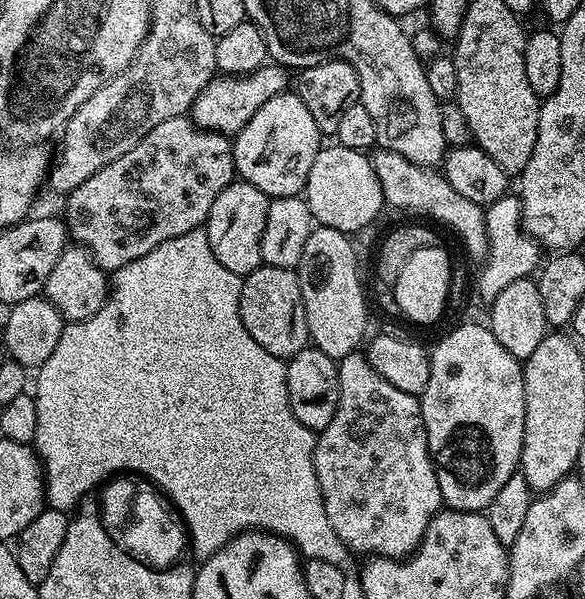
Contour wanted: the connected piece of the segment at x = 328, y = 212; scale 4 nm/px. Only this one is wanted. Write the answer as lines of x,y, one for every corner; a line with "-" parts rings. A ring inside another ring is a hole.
339,143
331,144
325,144
318,151
314,167
310,167
303,196
317,226
325,225
337,229
339,233
353,235
360,228
373,224
386,202
378,183
378,175
374,175
371,156
358,149
342,147

